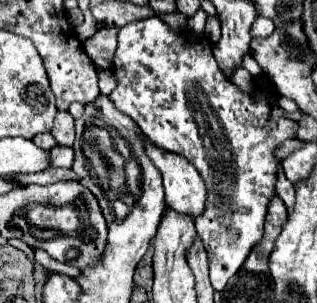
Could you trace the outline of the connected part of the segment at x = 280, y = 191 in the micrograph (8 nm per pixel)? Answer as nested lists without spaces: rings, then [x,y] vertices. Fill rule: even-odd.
[[[279,172],[279,176],[277,176],[275,192],[277,192],[277,196],[285,202],[287,210],[291,212],[291,204],[295,204],[295,192],[293,192],[293,184],[283,176],[283,172]]]

